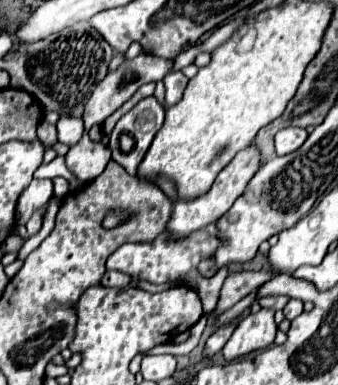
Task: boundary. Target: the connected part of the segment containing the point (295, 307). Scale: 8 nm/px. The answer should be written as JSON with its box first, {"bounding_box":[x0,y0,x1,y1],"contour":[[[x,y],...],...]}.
{"bounding_box":[284,298,302,320],"contour":[[[292,298],[288,304],[286,304],[286,308],[284,308],[284,316],[288,318],[288,320],[294,320],[296,316],[300,316],[302,314],[302,300],[296,300],[296,298]]]}

